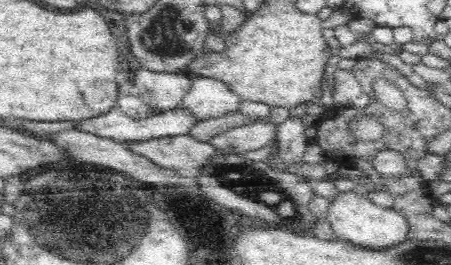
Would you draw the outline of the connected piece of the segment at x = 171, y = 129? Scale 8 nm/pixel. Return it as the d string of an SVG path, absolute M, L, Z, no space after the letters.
M116 105L98 117L88 118L87 120L77 122L77 125L79 131L92 133L102 138L112 139L113 141L123 143L136 141L140 142L165 136L189 134L190 129L194 127L194 124L197 124L202 120L204 119L197 119L195 115L189 113L185 107L168 109L166 111L153 110L148 117L142 117L142 119L132 119Z

